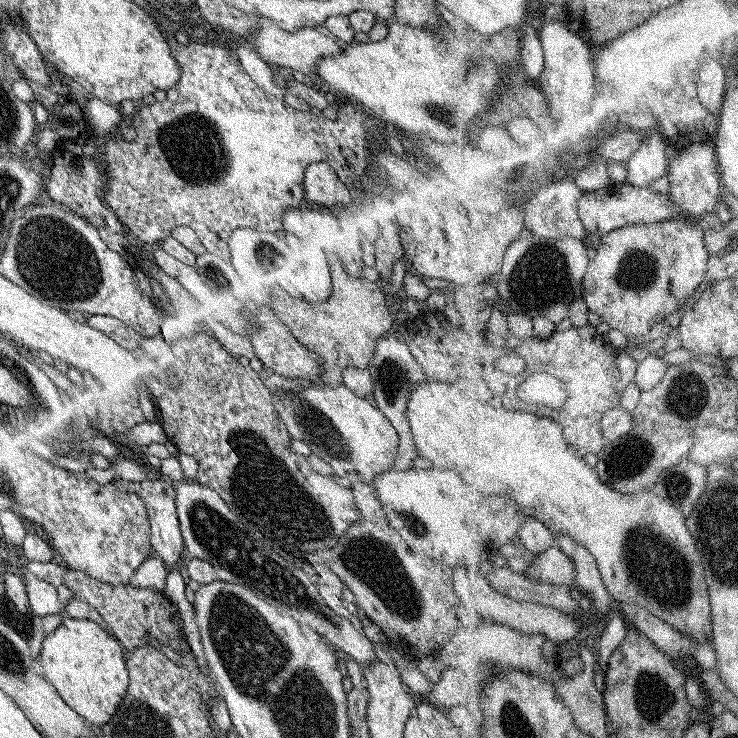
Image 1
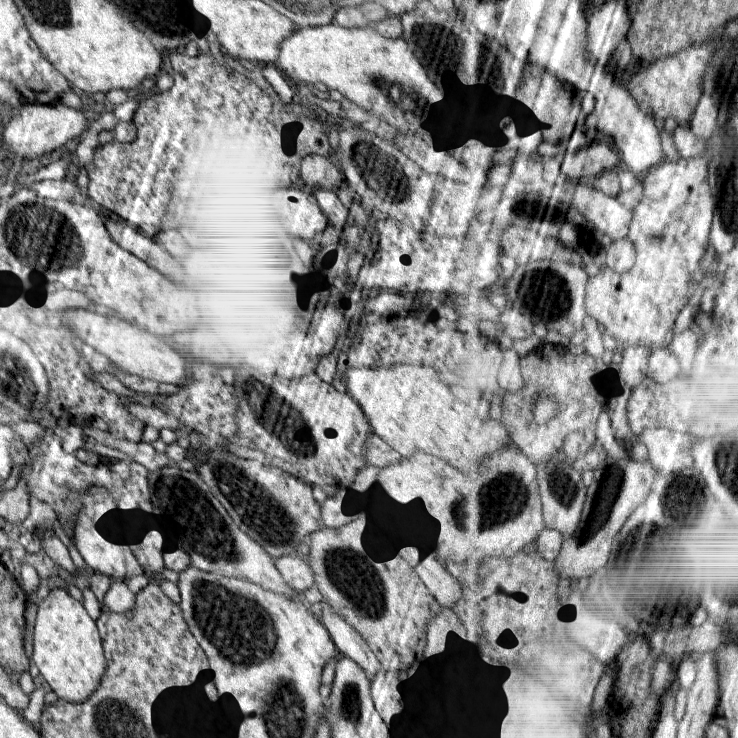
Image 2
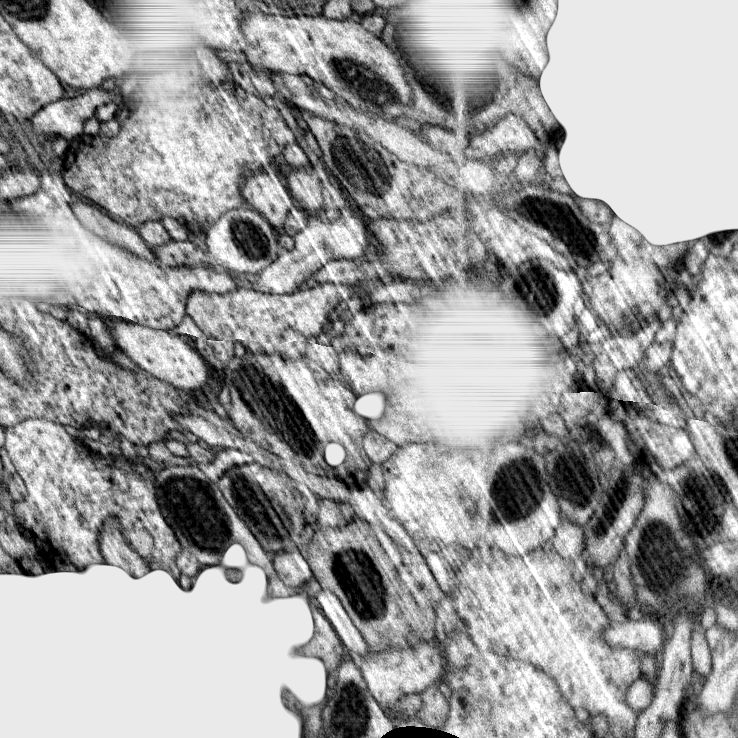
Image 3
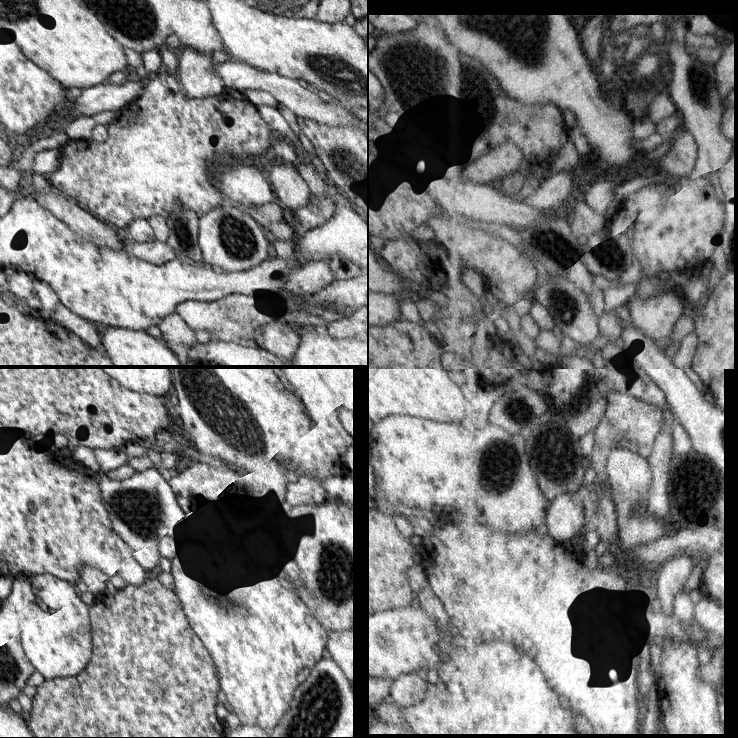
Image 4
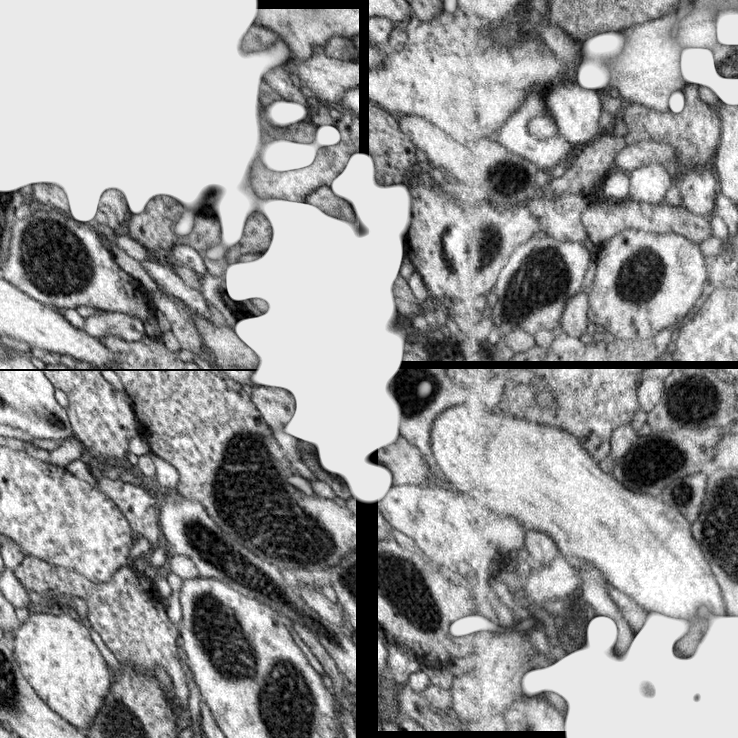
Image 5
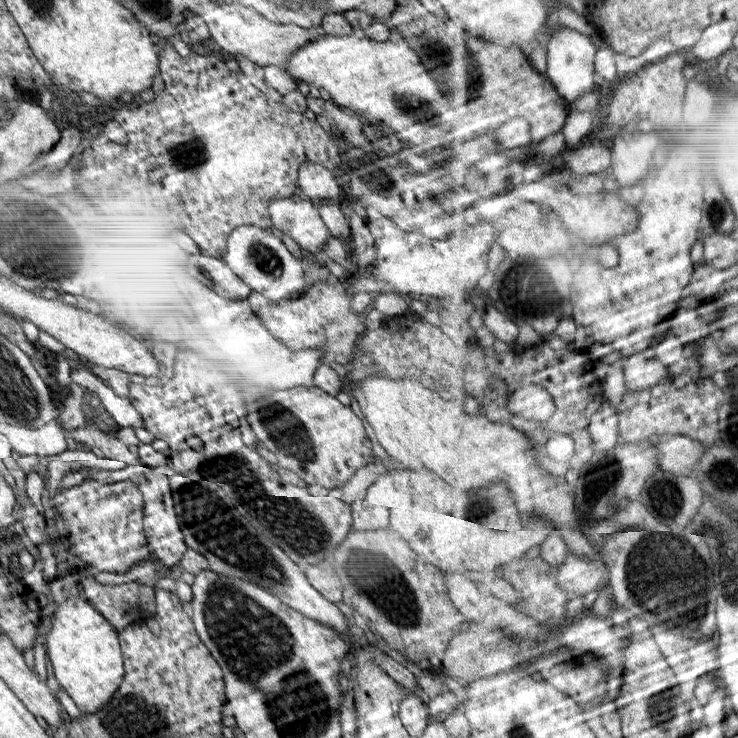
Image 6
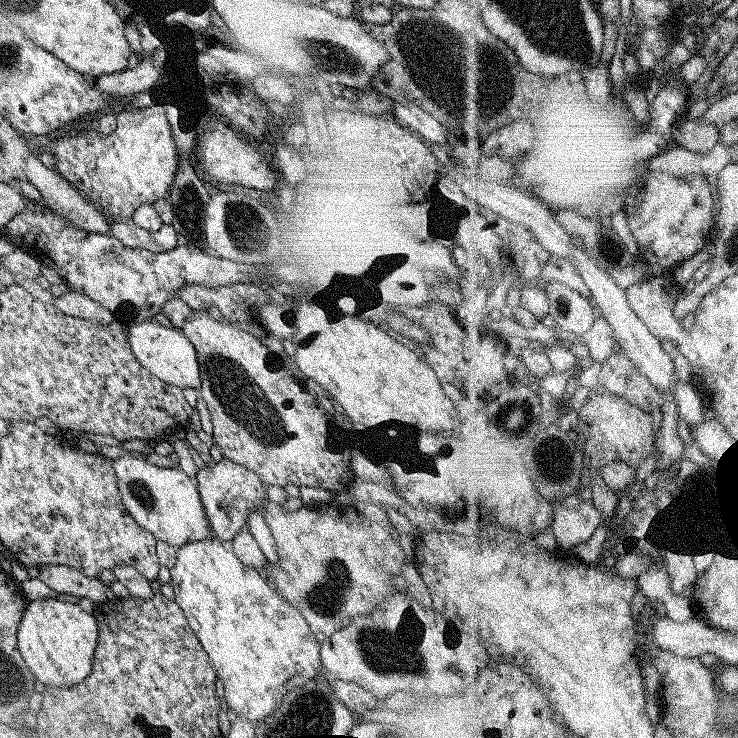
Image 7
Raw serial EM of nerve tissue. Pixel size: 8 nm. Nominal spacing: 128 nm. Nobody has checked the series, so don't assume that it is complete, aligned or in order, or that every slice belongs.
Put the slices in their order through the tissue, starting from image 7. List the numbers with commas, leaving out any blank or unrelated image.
7, 4, 3, 2, 6, 1, 5

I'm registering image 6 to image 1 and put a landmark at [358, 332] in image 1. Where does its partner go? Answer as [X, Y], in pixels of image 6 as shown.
[343, 345]

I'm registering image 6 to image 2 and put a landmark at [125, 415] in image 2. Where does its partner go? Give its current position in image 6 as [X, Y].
[111, 413]

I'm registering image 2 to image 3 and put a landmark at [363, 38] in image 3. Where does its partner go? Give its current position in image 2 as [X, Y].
[376, 40]

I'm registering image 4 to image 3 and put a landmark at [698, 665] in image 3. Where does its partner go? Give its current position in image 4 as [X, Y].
[684, 649]

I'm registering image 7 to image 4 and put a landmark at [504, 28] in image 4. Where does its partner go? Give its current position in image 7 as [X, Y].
[522, 4]

